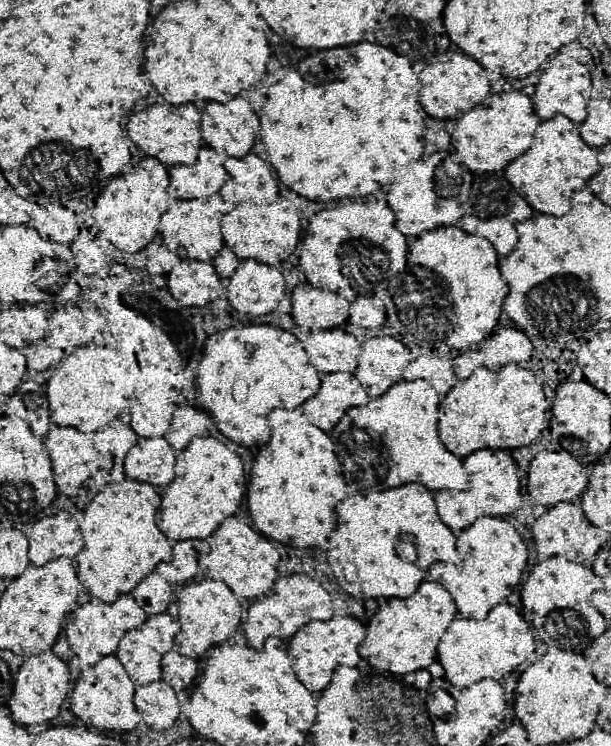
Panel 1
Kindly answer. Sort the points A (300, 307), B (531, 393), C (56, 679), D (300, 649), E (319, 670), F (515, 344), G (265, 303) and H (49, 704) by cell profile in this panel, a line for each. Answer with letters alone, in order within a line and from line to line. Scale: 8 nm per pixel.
A
B
C H
D E
F
G

